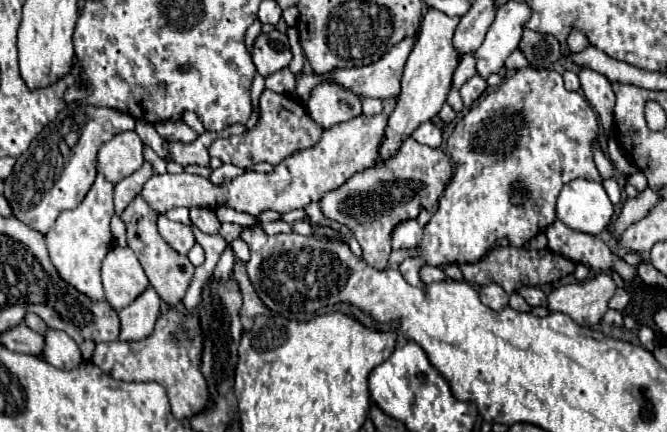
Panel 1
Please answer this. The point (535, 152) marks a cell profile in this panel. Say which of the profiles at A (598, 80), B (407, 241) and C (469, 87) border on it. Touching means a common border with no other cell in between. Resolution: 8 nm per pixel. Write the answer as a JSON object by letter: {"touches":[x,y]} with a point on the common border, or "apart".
{"A":{"touches":[592,107]},"B":{"touches":[422,236]},"C":{"touches":[473,103]}}

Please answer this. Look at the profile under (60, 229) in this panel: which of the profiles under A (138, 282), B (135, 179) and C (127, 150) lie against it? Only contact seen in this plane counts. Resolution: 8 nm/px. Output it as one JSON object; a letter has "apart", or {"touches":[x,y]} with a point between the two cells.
{"A":{"touches":[100,274]},"B":{"touches":[113,200]},"C":{"touches":[106,178]}}

